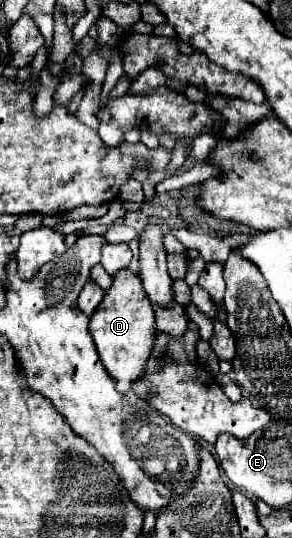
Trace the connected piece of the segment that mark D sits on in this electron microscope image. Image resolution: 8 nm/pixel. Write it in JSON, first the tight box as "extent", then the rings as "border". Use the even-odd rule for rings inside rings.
{"extent":[90,269,156,395],"border":[[[122,269],[122,273],[114,277],[112,287],[106,291],[94,317],[90,317],[90,331],[106,371],[116,379],[116,389],[126,395],[132,383],[142,375],[142,369],[146,369],[156,331],[154,309],[150,307],[150,301],[146,301],[146,293],[142,293],[140,275],[130,269]]]}

